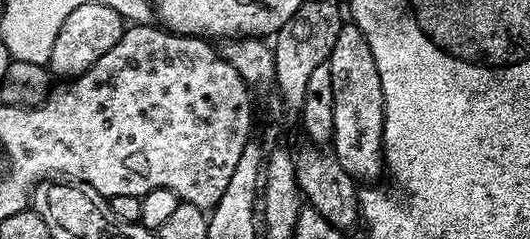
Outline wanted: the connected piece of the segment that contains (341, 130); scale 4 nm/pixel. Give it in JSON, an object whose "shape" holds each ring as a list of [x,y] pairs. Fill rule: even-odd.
{"shape":[[[342,26],[340,37],[336,37],[336,45],[328,62],[331,67],[332,94],[335,102],[332,154],[355,181],[377,180],[374,178],[384,171],[382,122],[386,110],[382,104],[380,73],[376,69],[372,49],[368,49],[368,41],[358,27]]]}

